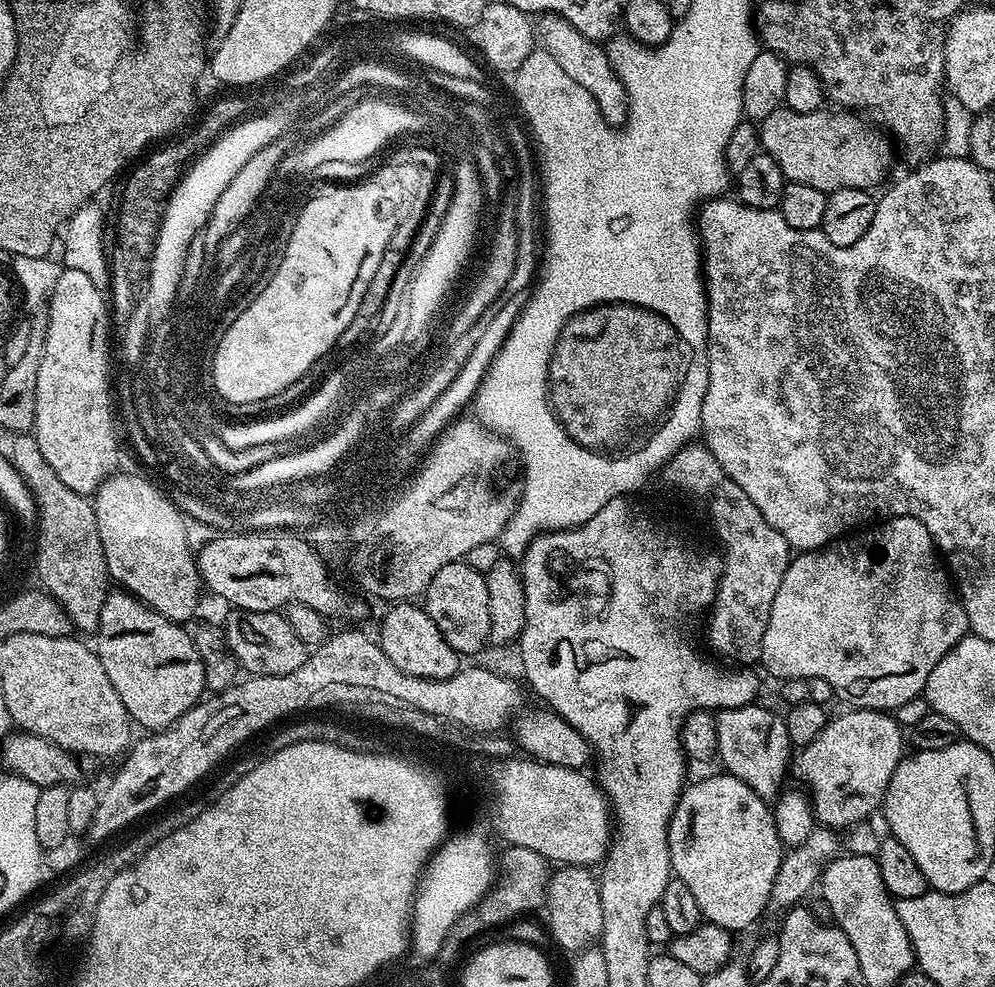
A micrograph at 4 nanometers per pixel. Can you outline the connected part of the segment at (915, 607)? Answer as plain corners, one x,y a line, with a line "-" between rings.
894,516
869,527
868,530
868,533
864,533
864,530
857,531
847,538
840,538
835,543
826,544
823,548
801,551
789,559
788,569
782,578
782,586
778,586
778,594
774,594
774,606
770,606
770,622
766,626
766,634
762,634
759,663
764,664
765,670
770,675
777,676
777,681
780,682
825,680
836,691
837,698
848,703
845,705
849,709
869,708
875,712
891,713
898,706
902,706
902,702
910,702
915,696
923,693
926,682
930,678
930,670
934,670
934,666
942,662
944,655
963,636
969,635
970,629
964,605
960,603
959,595
954,591
953,581
938,555
938,549
932,541
930,530
926,530
926,526
918,522
918,518

